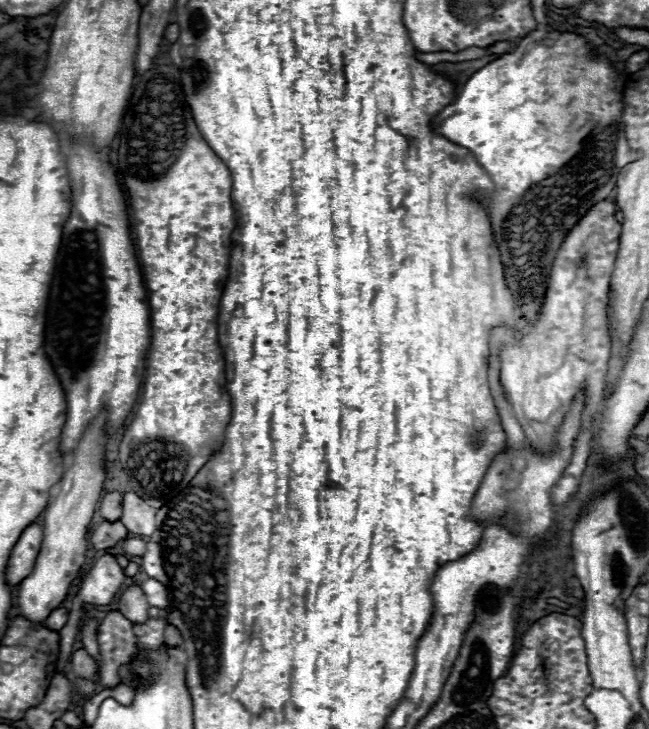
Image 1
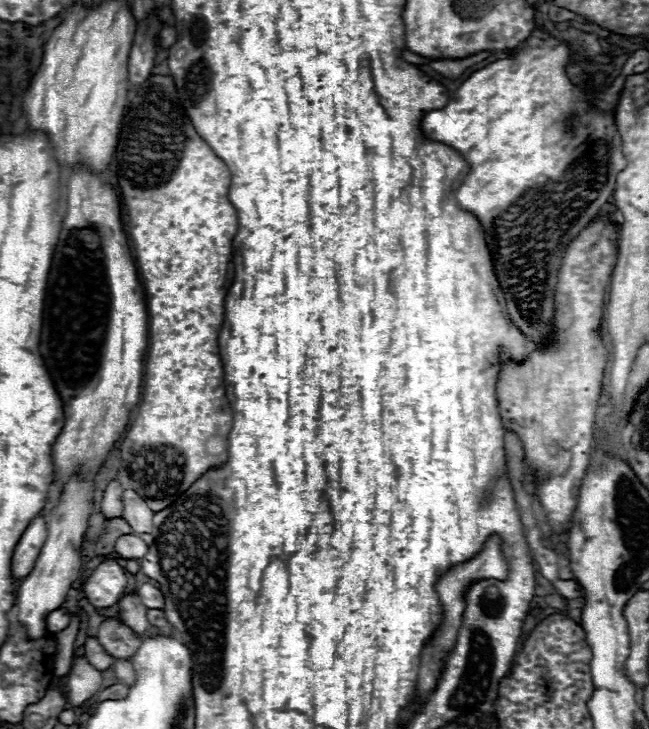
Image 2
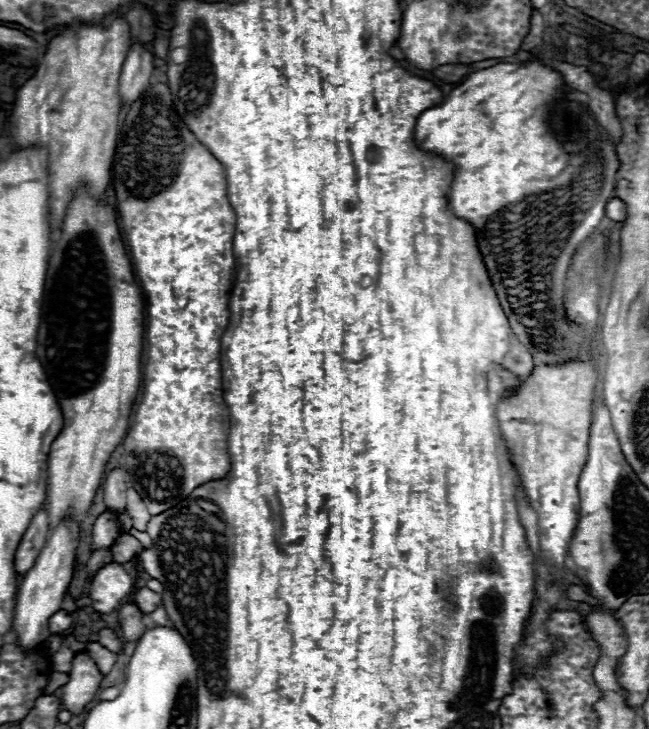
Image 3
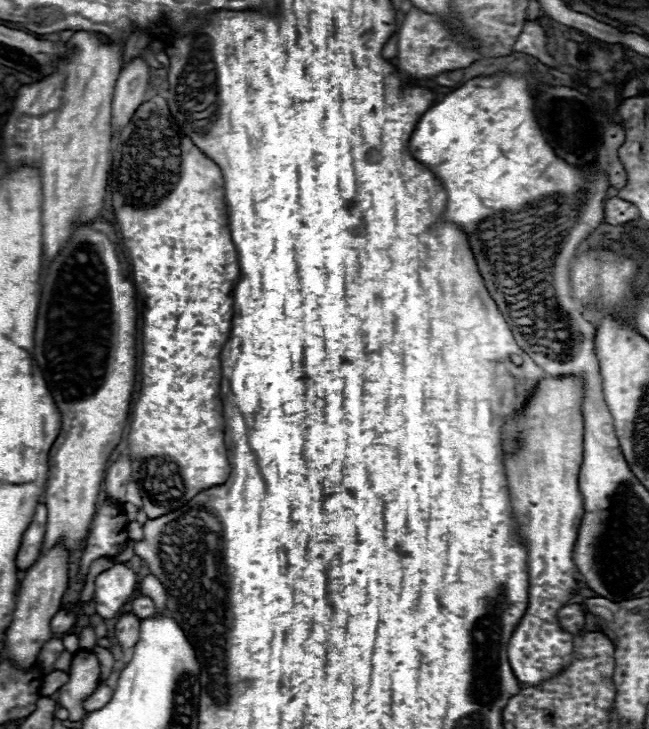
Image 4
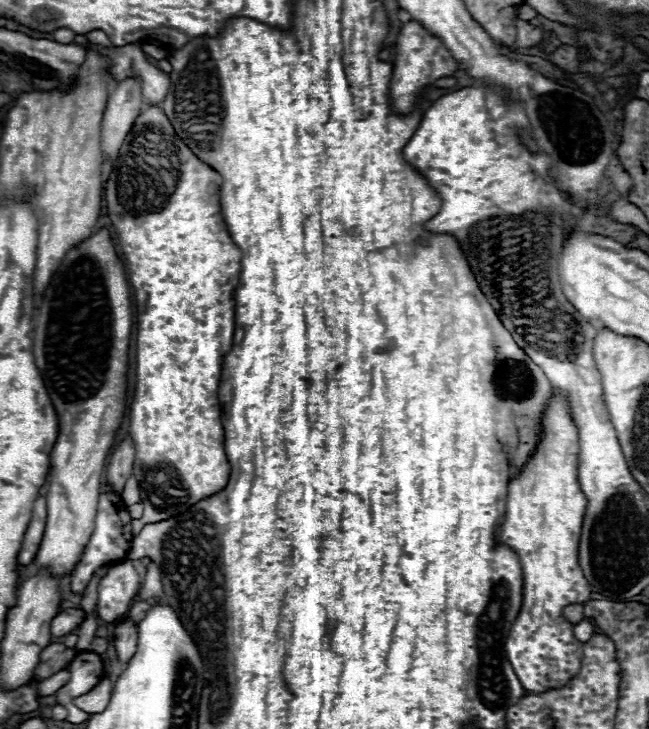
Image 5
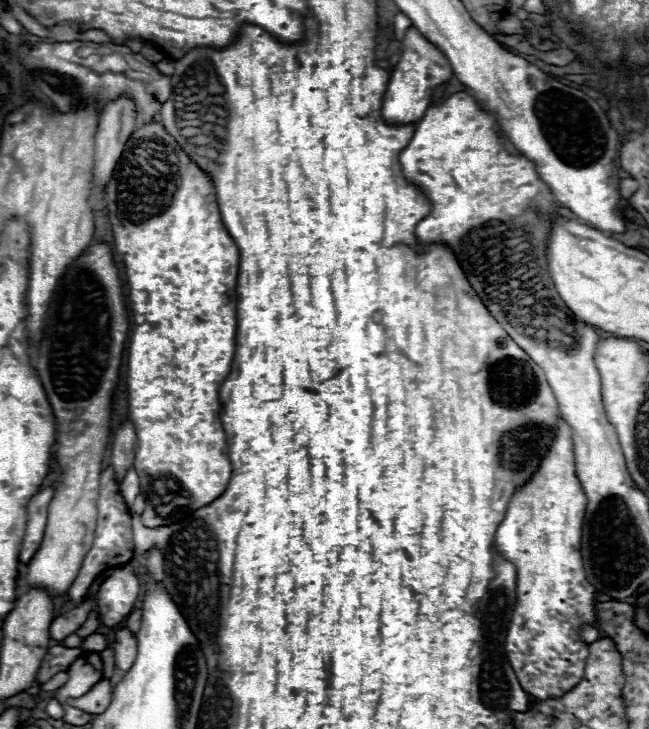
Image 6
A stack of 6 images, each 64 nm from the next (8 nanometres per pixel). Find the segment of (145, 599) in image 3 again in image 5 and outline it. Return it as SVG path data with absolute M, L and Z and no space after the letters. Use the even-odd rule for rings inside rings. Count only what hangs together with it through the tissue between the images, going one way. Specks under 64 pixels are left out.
M138 600L138 602L134 602L132 606L130 606L130 612L128 612L128 618L132 620L132 622L140 622L144 616L146 616L146 612L152 608L152 604L150 602L146 602L146 600Z

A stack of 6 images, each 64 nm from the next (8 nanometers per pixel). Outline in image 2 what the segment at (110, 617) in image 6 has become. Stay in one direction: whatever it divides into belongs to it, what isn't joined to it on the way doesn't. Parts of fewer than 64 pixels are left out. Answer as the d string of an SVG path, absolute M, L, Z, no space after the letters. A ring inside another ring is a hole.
M106 558L96 566L92 576L83 583L82 590L92 606L108 608L124 596L126 584L128 578L124 568L116 560Z

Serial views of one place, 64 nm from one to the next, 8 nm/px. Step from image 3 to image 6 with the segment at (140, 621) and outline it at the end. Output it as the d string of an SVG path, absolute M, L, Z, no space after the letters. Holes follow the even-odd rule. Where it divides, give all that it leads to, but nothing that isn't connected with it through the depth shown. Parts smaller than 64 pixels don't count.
M124 626L116 630L116 642L114 642L114 656L116 666L124 672L130 670L134 658L136 658L136 636Z

